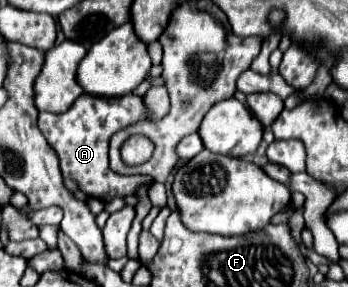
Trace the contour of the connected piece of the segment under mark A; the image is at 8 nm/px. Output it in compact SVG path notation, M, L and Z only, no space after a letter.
M83 93L65 113L39 113L39 129L49 141L49 145L57 151L61 159L63 177L75 179L79 183L79 189L85 191L89 197L111 201L117 195L119 197L135 195L141 185L153 183L149 175L123 177L111 171L107 155L111 135L145 119L147 119L147 107L143 103L143 97L137 97L133 93L123 97L95 97Z

